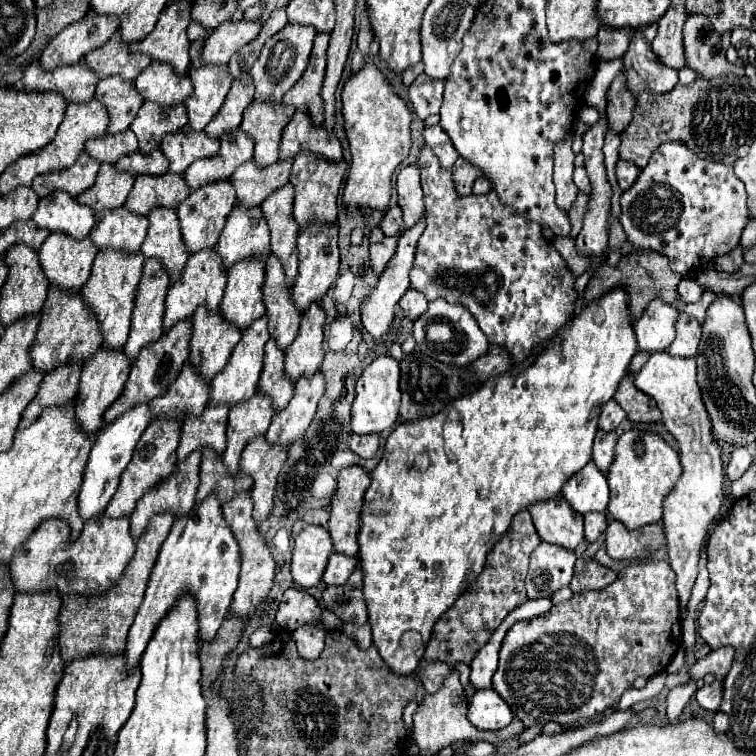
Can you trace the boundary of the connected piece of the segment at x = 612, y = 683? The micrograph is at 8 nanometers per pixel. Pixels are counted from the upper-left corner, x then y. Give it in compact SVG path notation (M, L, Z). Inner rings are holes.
M638 560L638 562L630 562L626 568L622 568L618 572L616 582L612 582L608 588L604 590L584 590L584 592L574 592L572 598L568 602L562 604L554 604L548 614L544 616L534 616L530 620L522 620L516 622L500 648L500 662L498 662L498 670L492 678L492 688L508 702L512 714L516 718L520 718L524 722L524 726L536 726L536 724L548 724L548 722L558 722L558 724L580 724L586 720L592 720L594 716L602 714L606 708L610 708L614 702L620 700L622 692L632 688L632 682L638 676L644 678L652 678L654 674L660 674L666 670L666 666L672 662L676 650L680 648L680 606L678 606L678 594L676 594L676 586L674 586L674 574L672 568L668 566L668 562L664 560Z

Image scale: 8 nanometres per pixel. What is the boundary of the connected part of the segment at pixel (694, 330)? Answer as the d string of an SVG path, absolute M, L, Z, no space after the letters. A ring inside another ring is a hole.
M680 314L676 324L676 342L672 342L668 354L684 356L684 358L694 356L698 350L700 336L702 336L702 324L686 314Z

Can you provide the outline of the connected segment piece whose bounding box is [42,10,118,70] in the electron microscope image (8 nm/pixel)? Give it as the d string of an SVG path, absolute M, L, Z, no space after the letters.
M92 10L86 12L84 18L80 18L78 22L74 22L72 26L66 26L62 32L58 32L52 42L44 48L42 52L42 66L46 70L54 70L56 66L68 66L68 64L76 64L80 62L90 50L100 48L114 32L118 30L118 18L116 16L102 16L96 14Z

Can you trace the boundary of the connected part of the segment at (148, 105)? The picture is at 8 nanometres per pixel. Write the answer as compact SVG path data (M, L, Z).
M144 102L136 120L132 122L130 130L138 138L138 150L142 154L148 154L156 144L160 144L162 136L168 132L176 132L182 126L188 124L188 112L186 104L174 104L174 106L160 106L158 102Z

